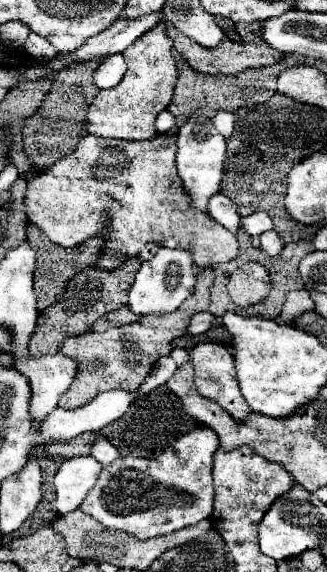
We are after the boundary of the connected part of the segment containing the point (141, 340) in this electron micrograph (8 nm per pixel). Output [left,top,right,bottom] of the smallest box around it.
[58,267,214,409]

